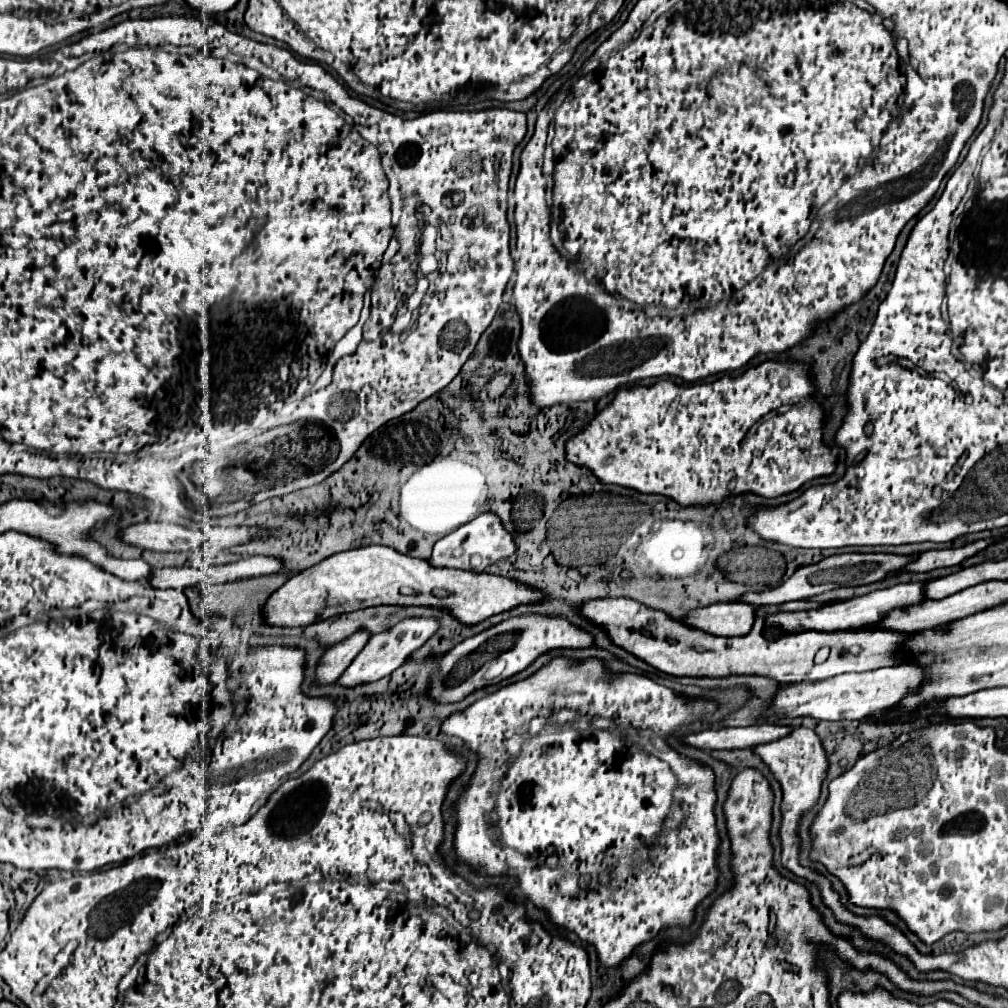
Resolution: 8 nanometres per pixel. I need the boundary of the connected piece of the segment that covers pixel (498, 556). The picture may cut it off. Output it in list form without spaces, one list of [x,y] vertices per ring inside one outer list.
[[[492,510],[476,516],[468,524],[460,526],[456,532],[444,536],[434,544],[434,552],[430,558],[430,564],[434,566],[448,566],[458,570],[470,570],[470,572],[484,572],[484,568],[512,556],[516,552],[516,538],[512,532],[508,532],[500,520],[500,516]]]

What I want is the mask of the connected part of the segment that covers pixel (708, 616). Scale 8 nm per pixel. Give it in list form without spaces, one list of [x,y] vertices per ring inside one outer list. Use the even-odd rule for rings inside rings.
[[[728,602],[700,608],[700,612],[694,612],[694,624],[690,626],[714,636],[742,636],[750,632],[750,620],[754,620],[754,606]]]

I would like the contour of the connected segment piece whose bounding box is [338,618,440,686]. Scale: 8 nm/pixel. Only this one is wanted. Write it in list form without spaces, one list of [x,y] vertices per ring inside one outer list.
[[[404,618],[402,622],[394,624],[392,628],[376,634],[370,638],[370,642],[364,646],[364,650],[354,658],[354,662],[348,666],[348,670],[338,678],[342,686],[352,686],[358,682],[374,682],[382,676],[388,676],[394,672],[400,664],[404,664],[412,652],[416,652],[434,632],[440,628],[438,618]]]

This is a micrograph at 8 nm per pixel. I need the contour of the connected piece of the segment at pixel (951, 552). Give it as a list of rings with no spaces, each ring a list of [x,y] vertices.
[[[978,540],[978,542],[966,544],[966,546],[962,546],[962,548],[922,552],[920,558],[908,568],[908,572],[930,572],[930,570],[934,570],[934,568],[960,564],[962,560],[966,560],[966,556],[974,556],[974,552],[980,552],[980,550],[986,548],[986,544],[990,544],[990,542],[994,542],[994,540]]]

